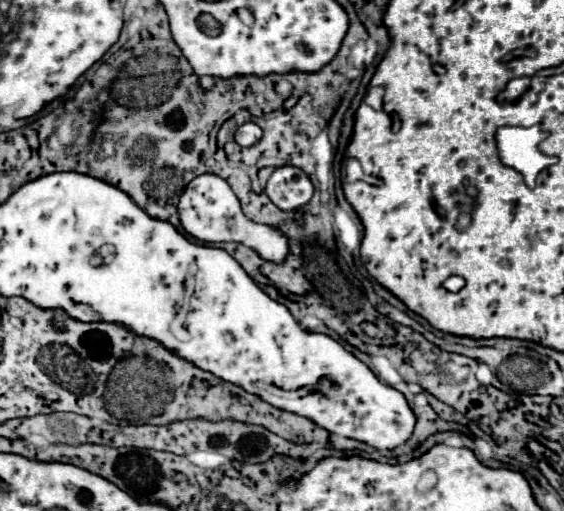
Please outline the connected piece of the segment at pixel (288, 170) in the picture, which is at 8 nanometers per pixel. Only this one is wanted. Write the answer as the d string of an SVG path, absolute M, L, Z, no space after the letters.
M281 167L273 171L265 191L277 207L281 207L283 211L291 211L311 199L313 183L297 167Z

